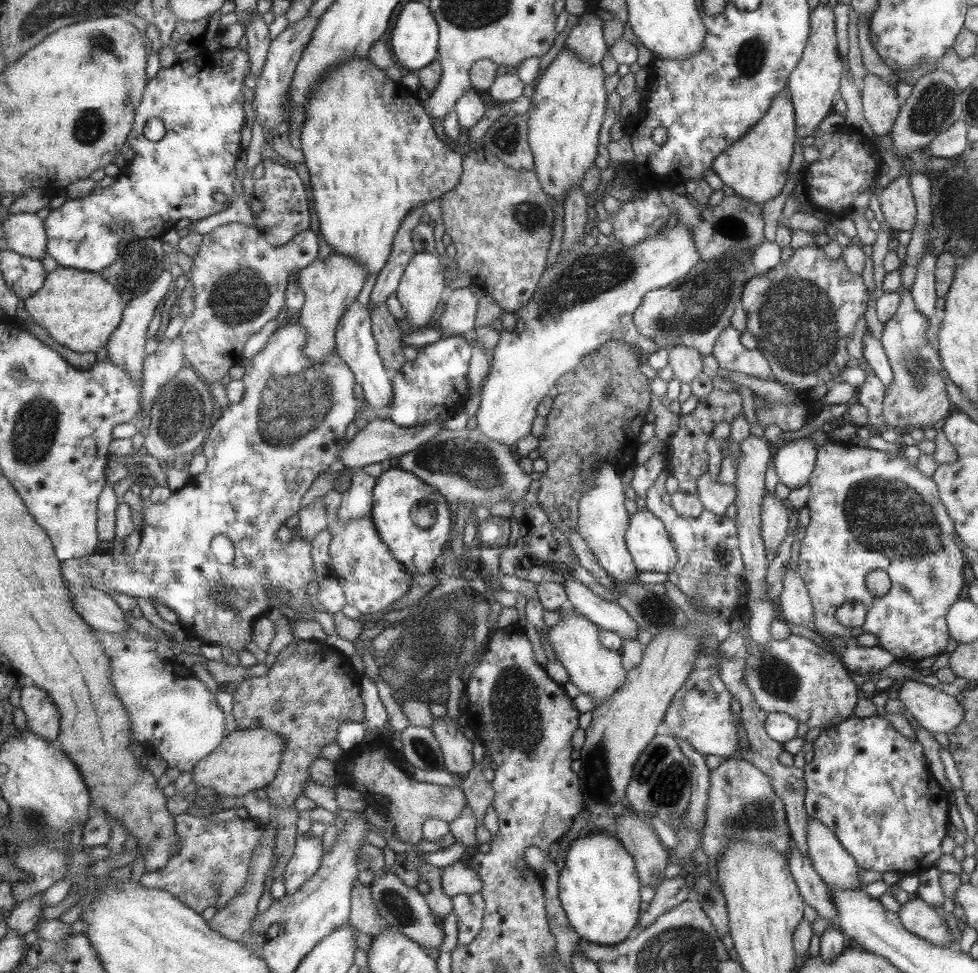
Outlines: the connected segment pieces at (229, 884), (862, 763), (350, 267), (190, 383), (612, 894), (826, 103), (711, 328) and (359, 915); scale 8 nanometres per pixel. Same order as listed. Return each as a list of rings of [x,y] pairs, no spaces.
[[[186,812],[176,816],[181,850],[161,871],[146,872],[140,882],[147,888],[167,890],[183,904],[202,914],[205,908],[226,909],[231,900],[245,889],[251,877],[251,859],[266,836],[266,827],[249,818],[222,823],[207,817],[192,816]]]
[[[872,715],[839,720],[835,726],[821,729],[812,743],[812,760],[802,768],[806,815],[829,828],[843,850],[853,858],[857,869],[919,876],[933,866],[941,857],[939,844],[945,838],[947,800],[951,792],[929,776],[919,742],[903,738],[885,719]]]
[[[331,253],[326,259],[314,260],[308,267],[301,268],[298,274],[299,286],[306,294],[306,301],[300,312],[299,323],[308,332],[306,353],[313,362],[325,362],[337,348],[336,332],[339,319],[346,306],[355,302],[367,282],[368,268],[351,257]]]
[[[186,364],[174,378],[171,378],[155,398],[151,410],[151,428],[147,432],[146,451],[158,460],[169,460],[173,456],[181,458],[182,454],[197,452],[201,448],[207,432],[213,429],[213,412],[215,412],[213,394],[205,379],[201,378],[193,366]]]
[[[589,831],[584,835],[579,834],[575,840],[571,840],[569,848],[565,852],[565,866],[559,872],[558,899],[561,903],[565,917],[575,934],[583,941],[598,945],[614,945],[631,936],[633,928],[639,920],[639,880],[635,871],[634,860],[623,848],[623,844],[617,837],[602,833],[601,831]]]
[[[817,3],[810,12],[811,30],[810,39],[803,49],[802,58],[791,71],[787,79],[787,88],[791,93],[792,104],[795,107],[796,133],[800,140],[812,134],[815,126],[825,118],[825,114],[832,108],[831,100],[837,92],[837,86],[843,70],[843,62],[837,56],[837,40],[833,30],[833,12],[829,6]]]
[[[729,247],[718,259],[701,261],[684,276],[666,287],[647,291],[634,312],[633,321],[644,338],[653,340],[658,348],[686,346],[699,351],[701,356],[712,354],[716,339],[731,323],[736,308],[740,308],[745,282],[753,275],[751,257],[754,248],[740,253]]]
[[[357,881],[352,891],[352,914],[350,924],[358,931],[375,936],[380,930],[389,927],[377,914],[368,886]]]

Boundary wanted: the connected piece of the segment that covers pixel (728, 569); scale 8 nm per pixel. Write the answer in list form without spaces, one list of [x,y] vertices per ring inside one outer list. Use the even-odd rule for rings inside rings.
[[[667,470],[659,471],[657,478],[651,483],[644,494],[645,509],[653,513],[667,528],[667,532],[674,540],[678,562],[666,574],[667,581],[678,586],[689,602],[695,601],[703,612],[710,616],[715,611],[716,616],[727,620],[731,611],[735,611],[738,618],[746,613],[746,608],[736,608],[737,595],[744,591],[742,588],[744,571],[740,550],[738,549],[738,536],[734,520],[729,520],[725,514],[711,514],[705,510],[698,518],[685,518],[677,515],[670,508],[670,496],[665,489]]]

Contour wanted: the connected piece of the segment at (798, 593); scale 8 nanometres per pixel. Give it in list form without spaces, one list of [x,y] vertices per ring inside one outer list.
[[[785,569],[777,607],[779,618],[803,626],[811,626],[812,604],[803,579],[791,569]]]

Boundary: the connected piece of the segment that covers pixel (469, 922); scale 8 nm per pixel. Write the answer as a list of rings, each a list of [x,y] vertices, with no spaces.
[[[479,893],[450,897],[452,912],[457,918],[457,945],[466,945],[475,938],[482,925],[484,900]]]

